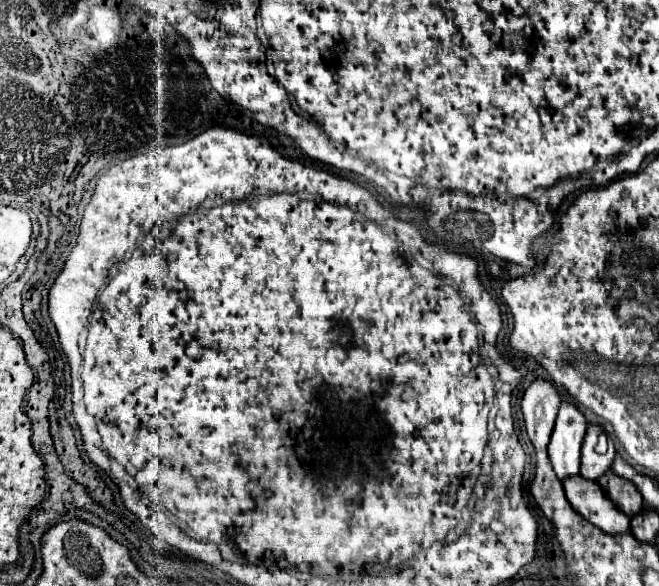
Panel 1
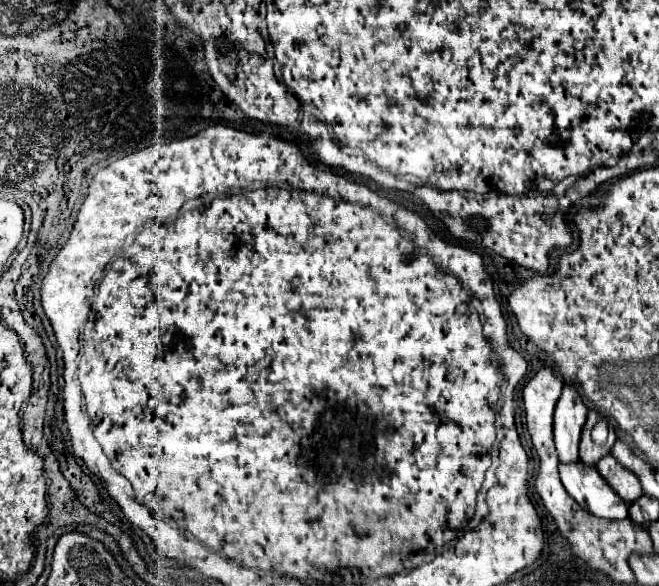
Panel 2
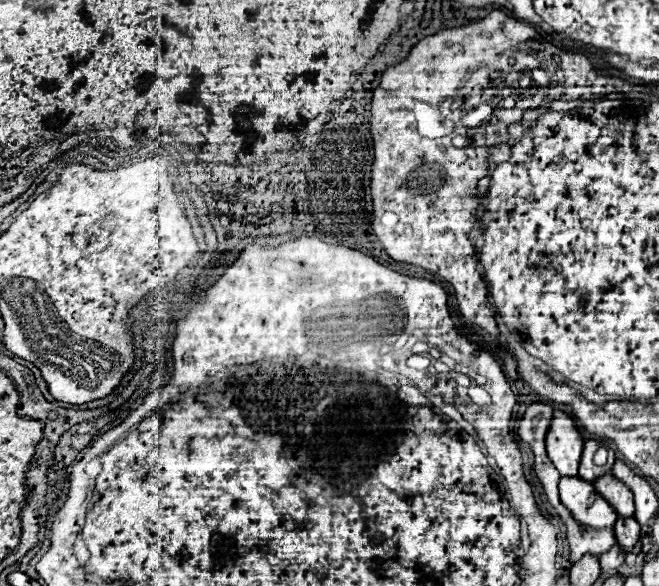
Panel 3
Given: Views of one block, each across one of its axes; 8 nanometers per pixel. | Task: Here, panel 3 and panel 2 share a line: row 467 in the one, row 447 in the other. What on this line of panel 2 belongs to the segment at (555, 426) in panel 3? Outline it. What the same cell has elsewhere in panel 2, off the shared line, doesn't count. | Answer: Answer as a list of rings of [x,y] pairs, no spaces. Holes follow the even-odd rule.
[[[564,386],[554,412],[554,444],[560,464],[578,462],[578,444],[586,416],[588,408],[584,406],[578,392],[570,386]]]

